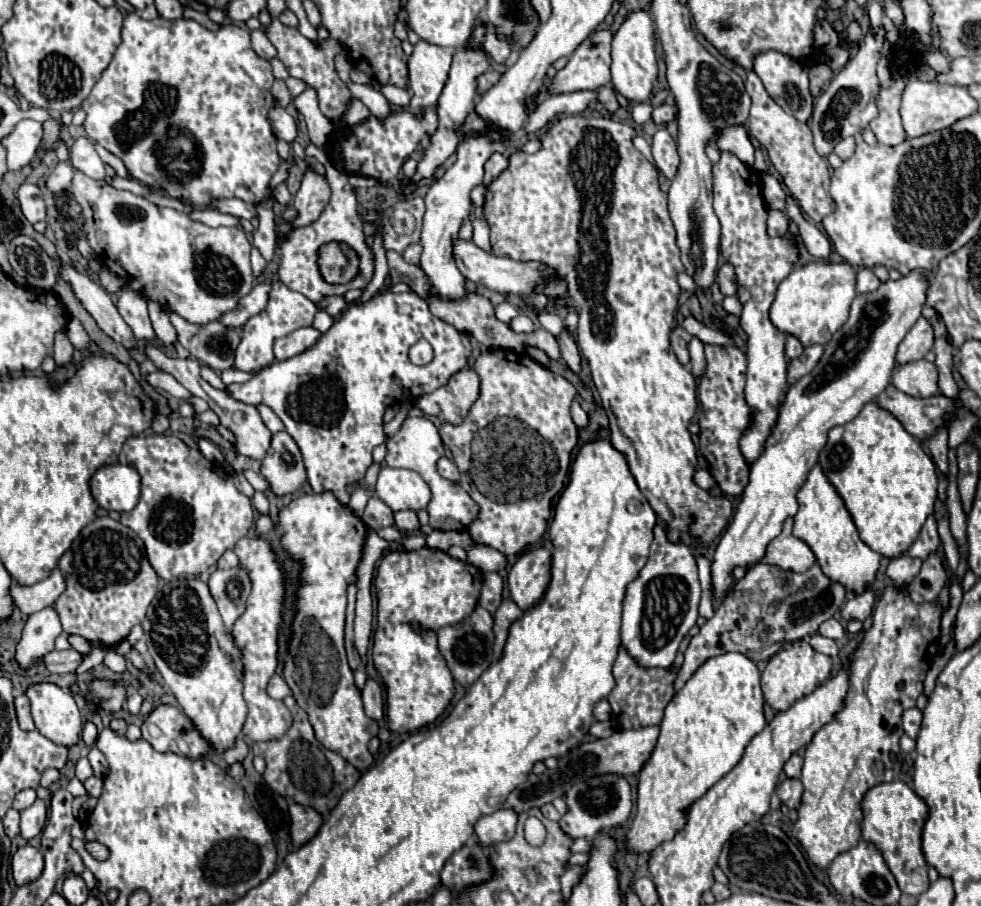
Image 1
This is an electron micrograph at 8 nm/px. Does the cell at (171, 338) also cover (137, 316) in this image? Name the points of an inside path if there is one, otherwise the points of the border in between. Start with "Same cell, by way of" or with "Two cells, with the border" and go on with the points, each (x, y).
Two cells, with the border (148, 301), (148, 313), (153, 325), (153, 330), (155, 331), (157, 338), (166, 347)

